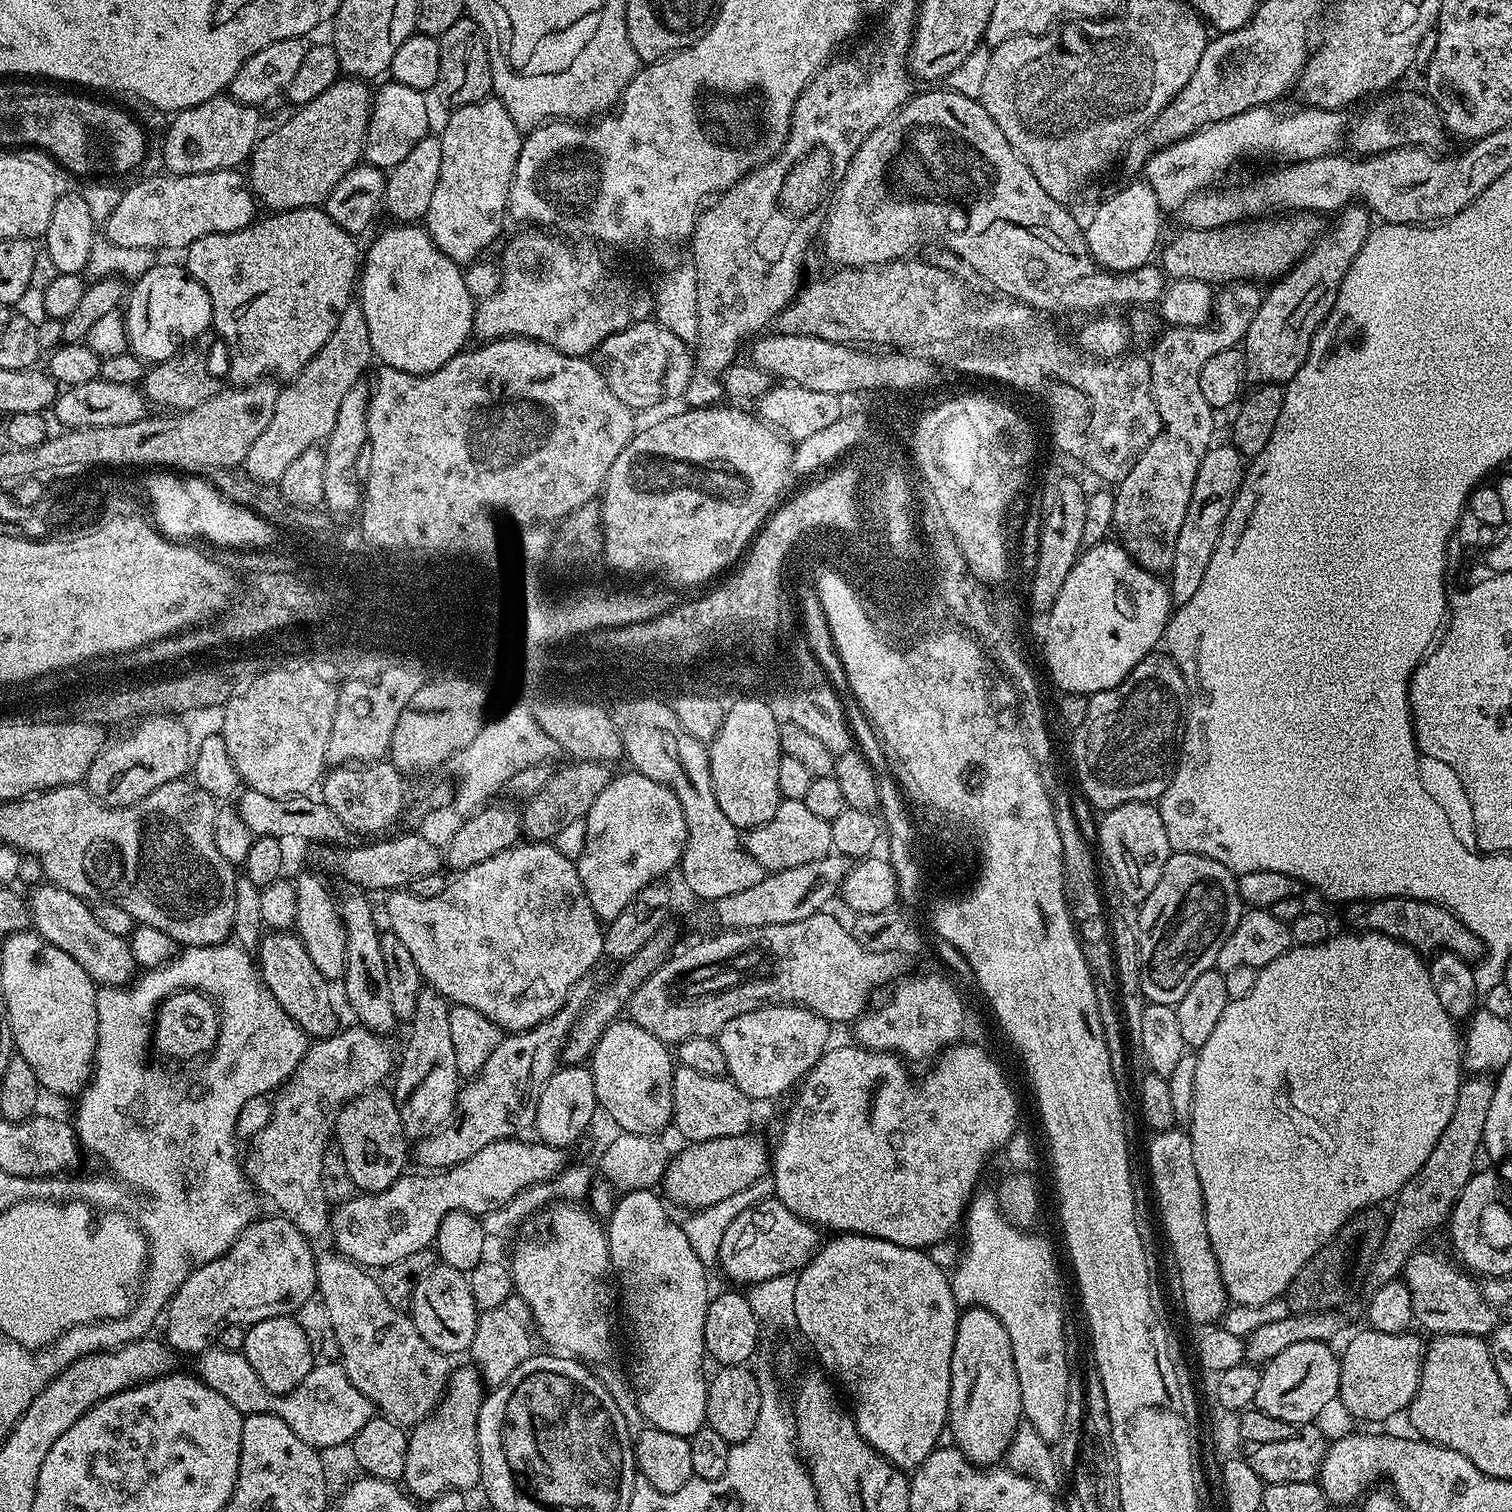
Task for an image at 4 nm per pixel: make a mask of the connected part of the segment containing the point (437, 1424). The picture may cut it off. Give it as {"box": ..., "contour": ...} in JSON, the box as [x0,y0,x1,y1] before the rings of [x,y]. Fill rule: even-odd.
{"box":[402,1366,486,1502],"contour":[[[475,1366],[467,1367],[451,1369],[448,1386],[436,1411],[408,1432],[402,1484],[417,1501],[427,1502],[444,1492],[469,1490],[480,1484],[478,1414],[486,1395],[486,1385]]]}

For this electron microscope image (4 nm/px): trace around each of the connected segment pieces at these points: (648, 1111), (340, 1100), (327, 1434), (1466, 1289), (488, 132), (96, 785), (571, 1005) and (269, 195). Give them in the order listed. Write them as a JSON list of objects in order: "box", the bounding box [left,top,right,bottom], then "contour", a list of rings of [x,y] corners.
[{"box":[590,1018,674,1136],"contour":[[[617,1018],[598,1038],[598,1046],[590,1061],[597,1105],[617,1124],[620,1132],[633,1132],[639,1136],[654,1136],[663,1133],[664,1127],[672,1124],[674,1106],[674,1056],[669,1045],[654,1038],[654,1034],[642,1030],[630,1018]]]},{"box":[242,1027,394,1242],"contour":[[[355,1027],[348,1028],[345,1032],[337,1030],[331,1036],[317,1039],[309,1047],[294,1074],[275,1093],[272,1117],[269,1118],[268,1125],[257,1134],[248,1156],[246,1152],[242,1160],[245,1177],[276,1203],[275,1211],[289,1220],[309,1242],[317,1242],[323,1236],[325,1239],[330,1232],[330,1203],[322,1192],[322,1162],[324,1152],[329,1149],[334,1136],[336,1118],[345,1104],[355,1096],[379,1089],[383,1085],[380,1083],[387,1076],[389,1079],[394,1068],[394,1052],[392,1056],[391,1046],[384,1044],[385,1037],[369,1028]]]},{"box":[197,1346,374,1450],"contour":[[[210,1346],[205,1349],[204,1357],[201,1357],[197,1373],[204,1384],[222,1394],[230,1406],[234,1406],[245,1416],[273,1412],[302,1442],[309,1444],[311,1448],[325,1450],[324,1448],[336,1448],[339,1444],[347,1445],[370,1422],[374,1415],[374,1405],[368,1398],[362,1395],[348,1380],[344,1373],[343,1363],[320,1364],[317,1363],[294,1386],[294,1390],[285,1392],[283,1396],[276,1396],[266,1386],[262,1386],[262,1378],[254,1374],[254,1366],[244,1357],[243,1351],[235,1352],[219,1346]]]},{"box":[1402,1250,1498,1337],"contour":[[[1427,1250],[1415,1252],[1406,1262],[1402,1276],[1410,1290],[1415,1323],[1431,1334],[1491,1337],[1498,1327],[1498,1313],[1481,1294],[1477,1281],[1472,1281],[1473,1277],[1467,1271],[1453,1264],[1447,1264],[1442,1257]]]},{"box":[423,98,522,266],"contour":[[[495,98],[470,102],[461,108],[453,108],[447,113],[448,121],[444,124],[444,132],[439,133],[442,142],[442,170],[438,170],[438,186],[434,186],[434,194],[430,197],[428,213],[423,223],[431,240],[438,250],[446,254],[458,265],[467,266],[479,261],[480,256],[496,240],[500,227],[506,221],[508,211],[508,195],[512,180],[516,177],[516,163],[520,153],[522,133],[514,126],[514,118],[502,102]]]},{"box":[86,715,193,808],"contour":[[[179,715],[145,716],[135,725],[128,740],[109,743],[94,758],[86,777],[86,787],[93,796],[102,798],[112,808],[130,806],[146,798],[158,786],[174,782],[189,771],[193,741],[188,741],[188,728]]]},{"box":[414,979,594,1170],"contour":[[[591,979],[577,982],[568,995],[568,1000],[550,1018],[538,1022],[538,1026],[527,1028],[525,1032],[514,1032],[501,1039],[498,1050],[486,1058],[486,1066],[475,1078],[469,1079],[456,1093],[456,1108],[452,1119],[438,1132],[425,1136],[414,1148],[414,1160],[425,1164],[428,1170],[453,1168],[466,1162],[470,1154],[478,1154],[482,1146],[490,1142],[519,1137],[533,1127],[536,1122],[538,1098],[546,1082],[556,1073],[562,1060],[562,1053],[574,1022],[580,1016],[584,1005],[592,999],[594,987]]]},{"box":[246,78,373,213],"contour":[[[341,78],[333,82],[330,90],[322,90],[322,94],[318,94],[318,98],[314,98],[314,102],[306,102],[305,104],[299,105],[293,111],[296,113],[289,120],[282,121],[273,132],[265,131],[260,139],[256,141],[256,147],[252,149],[252,155],[246,161],[248,187],[251,188],[252,194],[256,197],[257,201],[263,207],[265,204],[268,210],[271,210],[273,213],[289,212],[295,208],[315,208],[323,205],[325,198],[330,194],[330,190],[334,190],[334,186],[338,186],[338,181],[341,180],[342,174],[346,174],[354,165],[361,163],[364,155],[364,136],[368,133],[368,119],[372,113],[373,95],[373,89],[365,81],[359,78]]]}]

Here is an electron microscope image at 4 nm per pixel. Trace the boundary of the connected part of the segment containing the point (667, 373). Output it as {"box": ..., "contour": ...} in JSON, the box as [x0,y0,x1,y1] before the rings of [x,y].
{"box":[594,318,693,410],"contour":[[[649,318],[631,324],[618,334],[610,334],[596,347],[594,363],[602,374],[602,378],[606,378],[606,386],[614,390],[618,399],[626,402],[628,408],[639,410],[639,408],[652,408],[659,400],[664,400],[667,396],[683,397],[692,374],[693,353],[689,345],[684,344],[681,338],[672,334],[670,330],[664,329],[655,319]]]}

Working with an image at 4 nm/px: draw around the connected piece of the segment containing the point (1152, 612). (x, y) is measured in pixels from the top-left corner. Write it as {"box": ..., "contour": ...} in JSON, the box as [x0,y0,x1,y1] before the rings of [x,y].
{"box":[1042,542,1174,694],"contour":[[[1103,542],[1092,547],[1085,547],[1081,551],[1080,557],[1077,558],[1070,570],[1070,574],[1066,574],[1066,583],[1062,585],[1062,590],[1058,590],[1054,610],[1050,610],[1050,630],[1042,637],[1042,660],[1046,666],[1048,663],[1048,672],[1052,675],[1053,682],[1061,688],[1059,691],[1064,694],[1091,694],[1118,686],[1118,682],[1122,682],[1126,678],[1126,674],[1130,674],[1130,670],[1134,670],[1134,666],[1138,666],[1138,662],[1142,662],[1142,658],[1150,655],[1163,641],[1168,620],[1174,611],[1172,594],[1168,590],[1167,583],[1159,575],[1138,566],[1138,562],[1134,562],[1132,556],[1119,543],[1110,543]]]}

